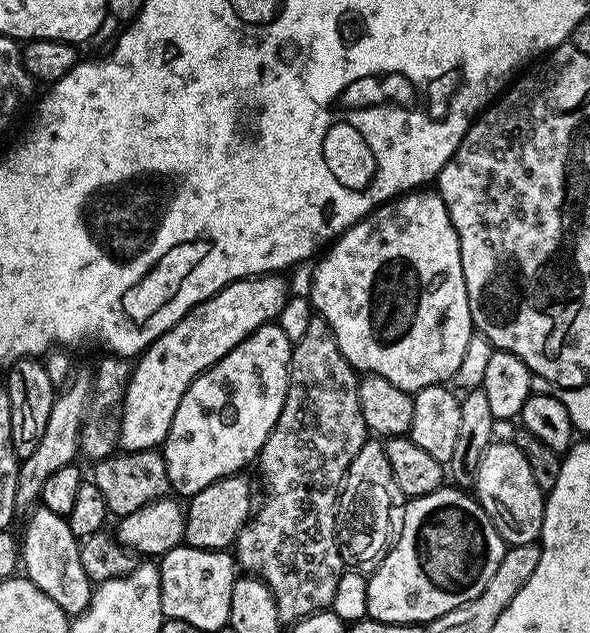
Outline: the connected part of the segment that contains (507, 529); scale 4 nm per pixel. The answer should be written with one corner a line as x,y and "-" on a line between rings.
491,442
486,447
476,470
472,492
507,545
533,544
541,537
546,496
540,486
536,486
536,478
532,478
528,458
520,454
513,442

